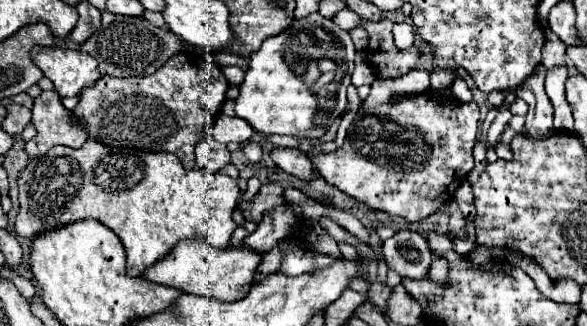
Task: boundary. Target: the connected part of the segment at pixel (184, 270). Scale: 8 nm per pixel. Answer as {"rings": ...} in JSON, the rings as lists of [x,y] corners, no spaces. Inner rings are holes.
{"rings":[[[189,239],[181,241],[165,259],[149,267],[141,277],[157,285],[179,289],[181,293],[201,295],[219,301],[237,301],[249,293],[253,273],[259,263],[261,255],[253,255],[253,251],[241,251],[239,247],[215,249],[209,243],[203,243],[203,239]]]}

